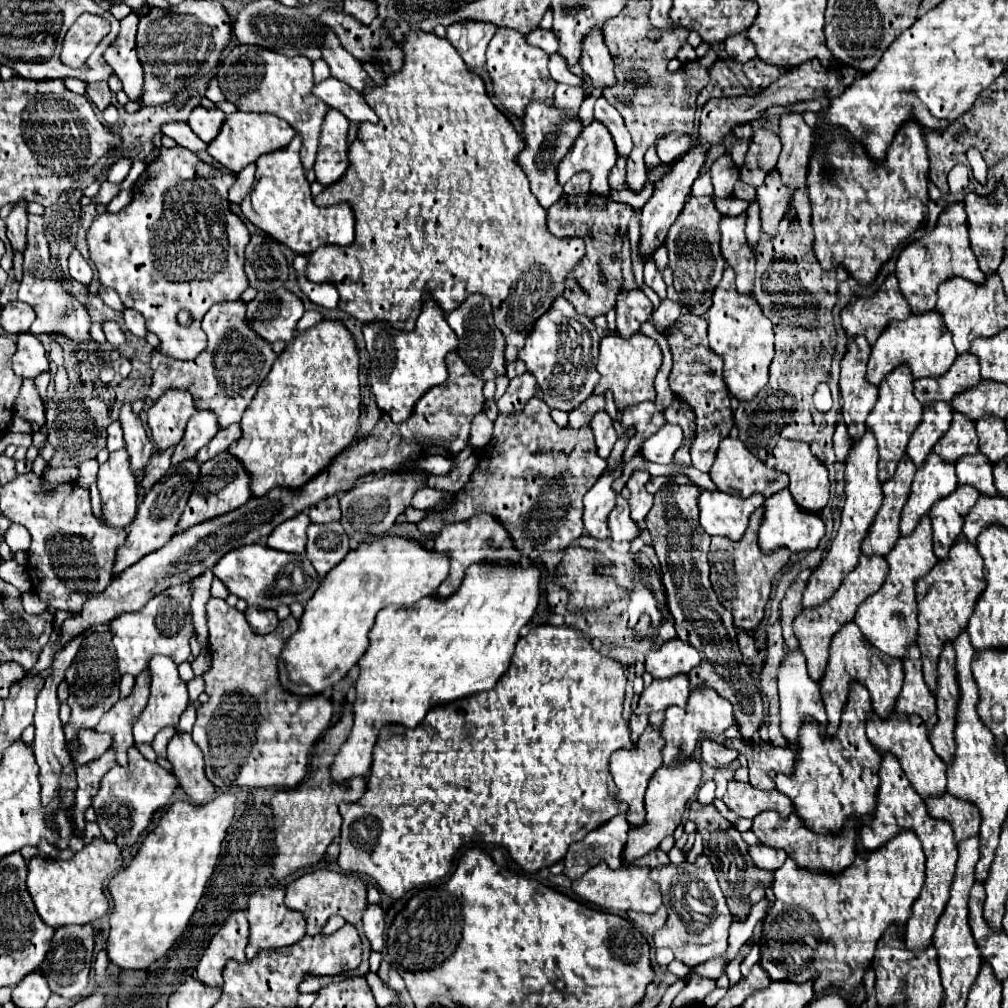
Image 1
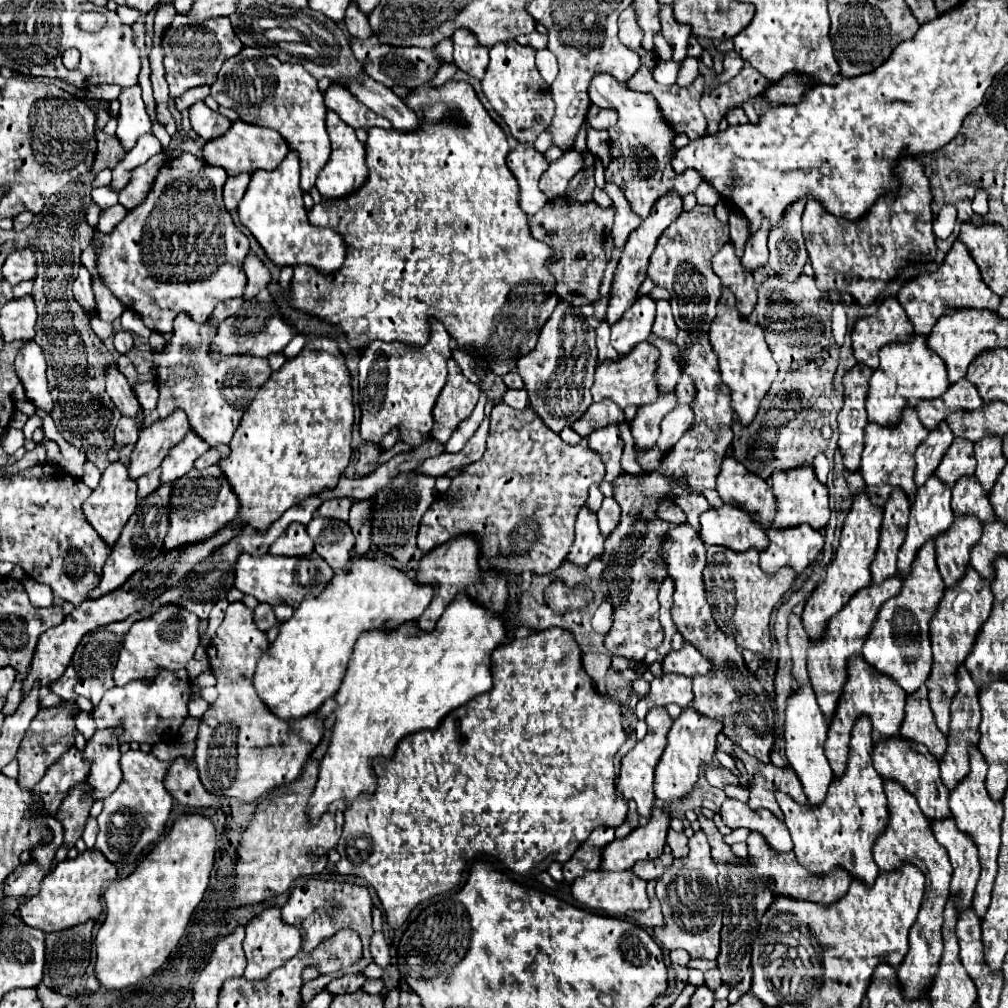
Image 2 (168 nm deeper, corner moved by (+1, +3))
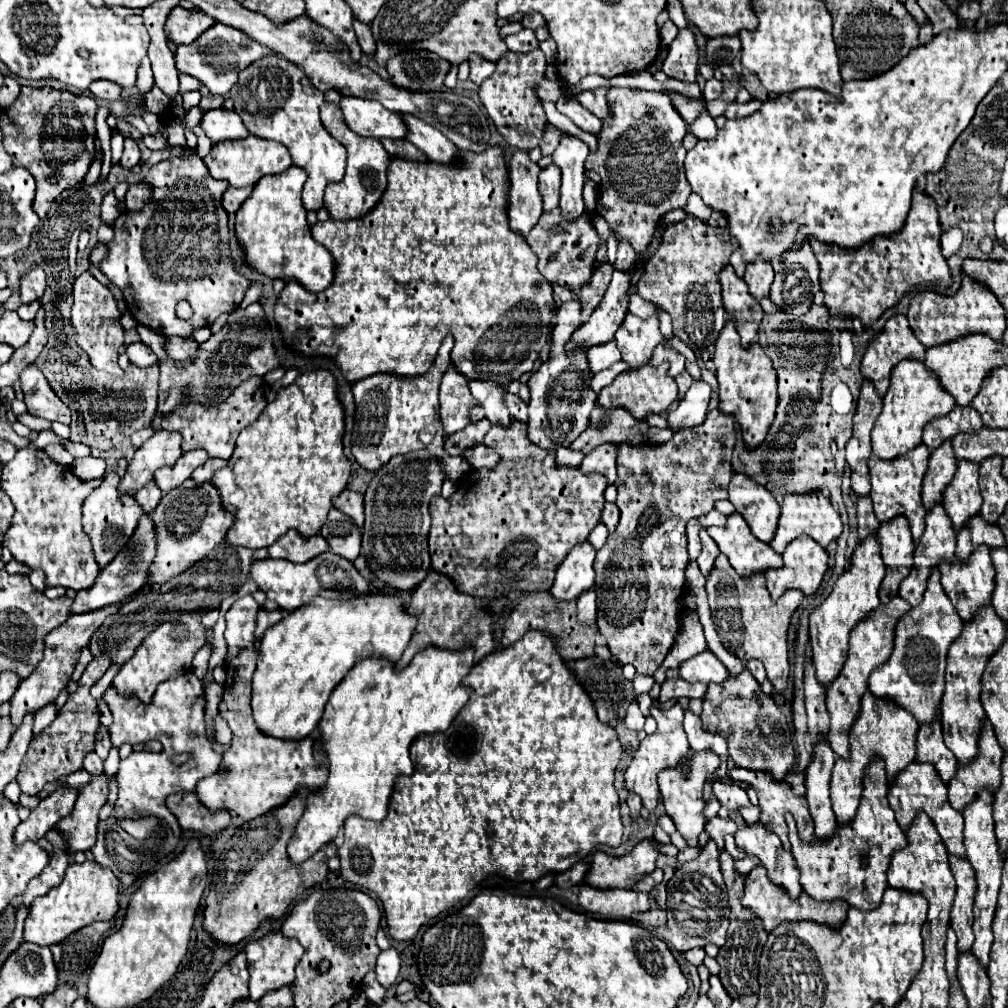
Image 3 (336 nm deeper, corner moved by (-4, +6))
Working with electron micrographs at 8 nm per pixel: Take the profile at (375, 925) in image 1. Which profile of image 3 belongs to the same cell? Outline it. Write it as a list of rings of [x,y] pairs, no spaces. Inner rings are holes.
[[[388,948],[388,950],[382,950],[380,956],[378,956],[378,964],[376,964],[376,976],[378,976],[378,982],[384,986],[384,988],[390,988],[396,980],[400,972],[400,956],[396,952],[396,948]]]

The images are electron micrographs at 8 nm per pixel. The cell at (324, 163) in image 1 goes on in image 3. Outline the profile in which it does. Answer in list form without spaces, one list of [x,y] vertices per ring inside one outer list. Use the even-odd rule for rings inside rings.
[[[324,102],[322,104],[322,124],[324,128],[340,142],[344,142],[348,150],[348,164],[346,164],[346,174],[340,184],[328,184],[326,194],[324,194],[324,206],[328,208],[330,216],[336,220],[350,220],[350,218],[360,218],[366,212],[370,212],[376,202],[380,200],[384,188],[386,188],[386,168],[390,162],[388,152],[380,144],[380,140],[368,140],[364,136],[356,136],[350,132],[350,128],[344,124],[344,116],[334,102]]]

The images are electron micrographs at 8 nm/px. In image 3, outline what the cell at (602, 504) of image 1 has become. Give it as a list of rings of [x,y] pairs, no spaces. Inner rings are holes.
[[[584,540],[576,544],[556,570],[556,580],[550,592],[558,600],[574,600],[594,584],[594,546]]]

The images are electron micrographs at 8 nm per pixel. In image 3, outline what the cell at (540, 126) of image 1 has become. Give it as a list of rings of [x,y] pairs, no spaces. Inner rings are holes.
[[[518,150],[512,154],[512,160],[508,164],[510,170],[510,206],[508,206],[508,216],[510,216],[510,226],[520,232],[528,234],[530,228],[538,222],[542,210],[542,200],[538,192],[538,174],[540,166],[530,162],[528,152]]]

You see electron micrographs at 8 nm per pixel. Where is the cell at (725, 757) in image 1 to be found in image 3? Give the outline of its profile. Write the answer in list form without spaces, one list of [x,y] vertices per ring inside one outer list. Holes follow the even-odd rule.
[[[714,780],[712,788],[714,788],[714,796],[722,804],[726,804],[728,810],[732,810],[732,812],[736,812],[740,806],[748,806],[750,804],[746,790],[740,788],[738,784],[726,784],[722,780]]]

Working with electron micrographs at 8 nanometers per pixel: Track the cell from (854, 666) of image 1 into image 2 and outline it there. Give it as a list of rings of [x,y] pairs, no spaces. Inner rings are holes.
[[[859,657],[859,659],[851,659],[851,671],[847,673],[847,683],[845,683],[845,691],[839,699],[835,723],[831,723],[829,735],[825,741],[825,755],[833,769],[833,779],[843,777],[843,773],[845,773],[847,759],[849,759],[851,729],[853,729],[855,721],[863,715],[867,715],[873,723],[873,733],[871,733],[873,743],[899,737],[899,729],[905,719],[905,695],[903,695],[903,691],[899,691],[899,685],[893,679],[887,679],[887,675],[879,675],[879,673],[875,675],[875,671],[871,671],[871,667],[867,667],[867,663],[863,663],[863,659]]]

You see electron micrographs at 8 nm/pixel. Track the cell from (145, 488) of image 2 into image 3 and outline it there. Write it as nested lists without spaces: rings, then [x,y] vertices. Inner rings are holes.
[[[152,480],[150,484],[146,484],[144,488],[140,488],[140,492],[136,492],[134,496],[138,500],[138,504],[144,508],[144,512],[152,512],[156,508],[156,504],[162,498],[162,492],[156,488],[156,482]]]

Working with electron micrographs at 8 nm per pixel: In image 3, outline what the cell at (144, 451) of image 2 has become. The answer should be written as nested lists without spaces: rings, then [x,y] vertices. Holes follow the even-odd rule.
[[[154,432],[154,436],[136,450],[132,462],[128,464],[126,474],[120,482],[120,492],[136,494],[138,488],[146,486],[152,480],[154,472],[160,466],[172,466],[182,456],[180,444],[180,432]]]

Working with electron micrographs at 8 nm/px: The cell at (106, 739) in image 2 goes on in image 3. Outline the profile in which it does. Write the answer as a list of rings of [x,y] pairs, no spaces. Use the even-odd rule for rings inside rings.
[[[106,772],[92,774],[92,780],[80,790],[74,810],[56,824],[58,830],[62,830],[68,838],[68,850],[72,854],[78,850],[86,852],[92,848],[96,840],[98,810],[106,804],[110,780],[112,776],[108,776]]]

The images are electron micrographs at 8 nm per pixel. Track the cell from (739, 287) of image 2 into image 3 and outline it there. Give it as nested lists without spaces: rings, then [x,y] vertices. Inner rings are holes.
[[[730,264],[720,270],[720,284],[722,284],[722,302],[728,310],[730,318],[736,320],[738,334],[742,338],[742,344],[750,344],[756,340],[758,324],[764,316],[758,298],[754,298],[748,292],[746,282],[734,272]]]

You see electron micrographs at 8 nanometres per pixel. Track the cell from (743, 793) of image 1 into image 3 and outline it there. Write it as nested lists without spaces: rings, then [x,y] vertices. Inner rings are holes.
[[[762,822],[754,824],[742,824],[738,832],[734,834],[740,848],[744,848],[746,854],[758,856],[758,860],[764,864],[768,878],[774,884],[780,884],[788,888],[790,896],[796,900],[800,894],[800,870],[796,868],[796,858],[790,850],[784,850],[780,838],[768,830]]]

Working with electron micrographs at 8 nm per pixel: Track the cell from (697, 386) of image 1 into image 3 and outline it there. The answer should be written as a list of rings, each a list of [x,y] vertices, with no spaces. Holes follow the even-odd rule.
[[[718,408],[710,410],[706,420],[696,426],[696,428],[688,428],[688,434],[682,434],[676,432],[672,436],[670,442],[666,444],[660,444],[660,446],[648,446],[648,444],[642,444],[642,446],[628,446],[628,444],[620,444],[618,448],[618,480],[614,482],[616,488],[618,488],[618,500],[616,500],[616,506],[620,508],[620,522],[616,526],[616,530],[612,534],[608,534],[608,540],[606,544],[596,552],[596,594],[598,594],[598,628],[600,628],[600,634],[606,638],[608,642],[608,648],[610,652],[614,654],[614,658],[620,662],[620,664],[632,664],[636,668],[636,672],[640,674],[654,674],[658,670],[658,666],[662,664],[662,660],[666,658],[670,646],[674,644],[674,638],[678,634],[678,628],[680,628],[680,594],[684,592],[684,568],[688,564],[688,550],[686,550],[686,522],[690,518],[696,518],[696,516],[702,516],[706,512],[710,512],[714,508],[714,502],[716,500],[722,500],[726,498],[726,488],[728,488],[728,482],[732,478],[732,464],[730,464],[730,458],[732,458],[732,450],[734,450],[734,442],[736,442],[736,422],[732,416],[720,412]]]

